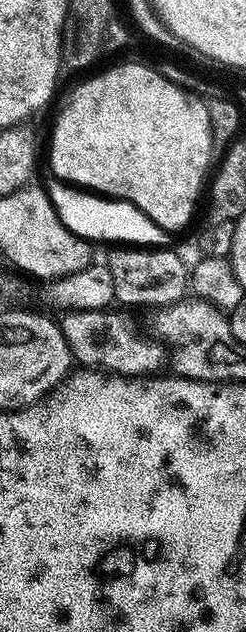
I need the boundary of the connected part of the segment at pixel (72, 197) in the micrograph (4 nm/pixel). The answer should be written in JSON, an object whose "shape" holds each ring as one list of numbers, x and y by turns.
{"shape":[[56,179,50,182,47,192,52,206,55,207,63,225,73,234,93,243,113,241,109,243,125,244,129,247,167,247,172,244,172,234,155,224,145,212,139,211,130,201,108,198]]}

